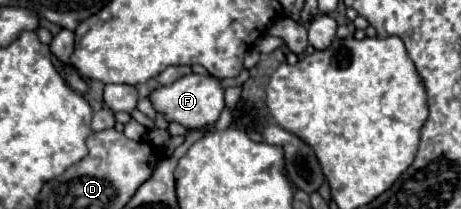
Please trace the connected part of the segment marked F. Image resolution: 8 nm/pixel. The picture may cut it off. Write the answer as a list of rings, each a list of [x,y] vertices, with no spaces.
[[[187,74],[177,82],[173,82],[171,86],[163,86],[151,92],[149,98],[155,110],[165,114],[169,122],[179,122],[191,130],[217,122],[221,110],[225,108],[225,88],[221,86],[221,80],[215,76],[203,76],[203,74]]]

